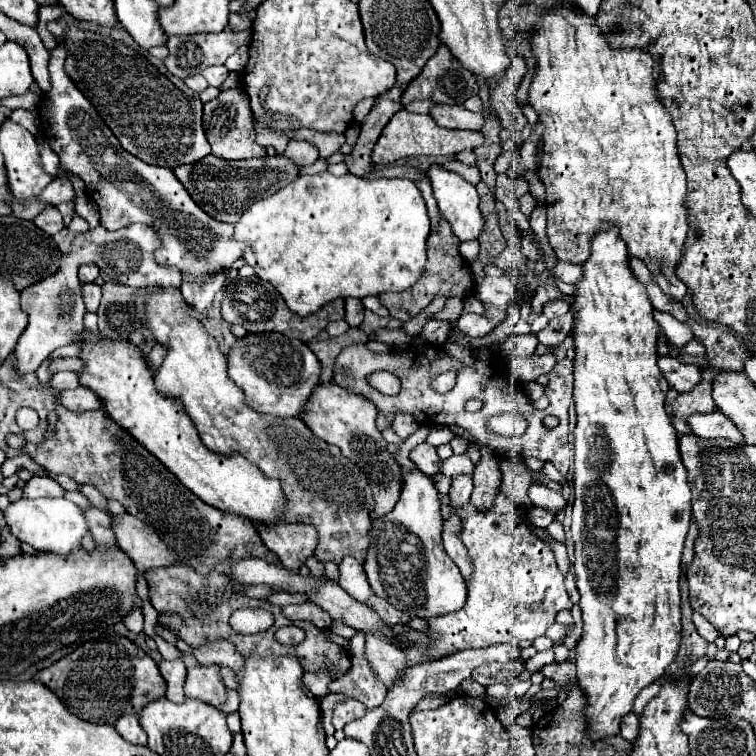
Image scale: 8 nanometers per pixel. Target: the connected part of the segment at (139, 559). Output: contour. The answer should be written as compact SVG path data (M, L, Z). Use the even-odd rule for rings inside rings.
M116 516L112 520L112 528L120 550L128 554L138 572L178 564L180 556L170 550L170 546L166 546L162 538L142 520L134 516Z

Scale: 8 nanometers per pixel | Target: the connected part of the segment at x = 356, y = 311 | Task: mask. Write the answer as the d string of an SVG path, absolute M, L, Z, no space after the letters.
M346 298L346 322L350 326L360 326L364 320L364 306L358 298Z

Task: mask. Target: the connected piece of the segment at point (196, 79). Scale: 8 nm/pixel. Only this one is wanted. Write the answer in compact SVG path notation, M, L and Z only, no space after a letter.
M196 74L196 76L190 76L190 78L186 78L186 86L188 88L192 88L194 92L204 92L206 88L208 88L208 82L206 82L206 78L202 76L202 74Z

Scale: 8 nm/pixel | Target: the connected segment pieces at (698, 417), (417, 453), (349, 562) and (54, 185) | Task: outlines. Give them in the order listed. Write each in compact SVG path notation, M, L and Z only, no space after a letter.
M712 412L712 414L694 414L688 418L688 426L694 430L696 436L712 440L712 438L726 438L734 444L742 442L742 434L738 434L738 428L724 418L724 414Z
M418 444L412 452L410 452L410 460L416 464L416 468L420 472L424 472L426 476L432 476L436 472L440 472L440 458L436 454L436 448L430 444Z
M344 556L342 562L340 562L340 578L338 578L338 584L352 596L356 598L358 602L368 602L370 596L374 596L370 584L368 584L368 578L364 574L364 568L362 568L362 562L356 560L354 556Z
M54 178L50 186L46 186L46 190L42 192L42 200L52 206L58 206L60 202L68 202L72 198L74 198L74 190L68 178Z

